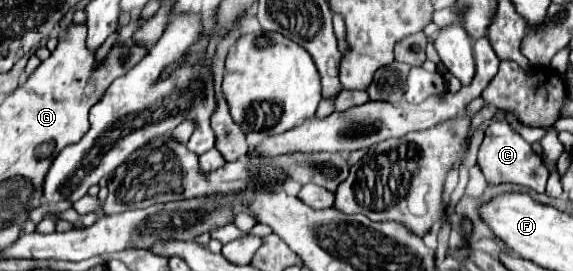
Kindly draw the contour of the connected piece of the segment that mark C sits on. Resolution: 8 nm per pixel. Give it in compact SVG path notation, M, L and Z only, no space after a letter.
M506 120L492 122L486 128L484 140L478 150L478 166L486 176L488 184L518 184L532 188L536 192L544 192L546 188L546 180L548 180L546 166L542 164L542 160L538 160L532 146L520 134L516 134Z

